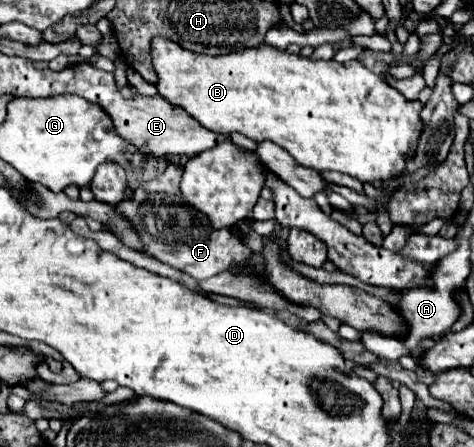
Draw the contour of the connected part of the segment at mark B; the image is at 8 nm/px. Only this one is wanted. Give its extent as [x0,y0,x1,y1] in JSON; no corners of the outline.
[154,37,422,181]

